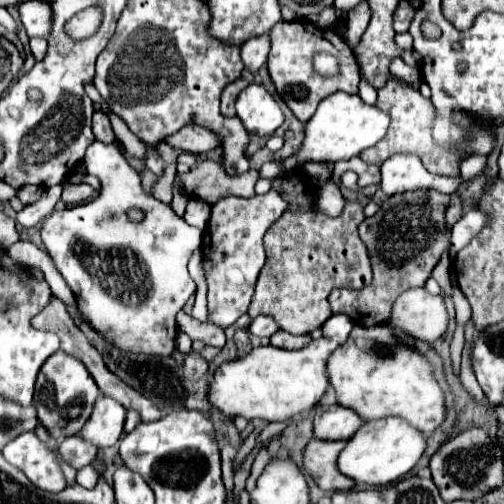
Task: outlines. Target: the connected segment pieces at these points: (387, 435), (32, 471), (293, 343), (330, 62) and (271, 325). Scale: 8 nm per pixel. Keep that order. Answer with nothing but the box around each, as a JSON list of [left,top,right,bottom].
[[337,417,425,485],[3,433,67,493],[271,331,311,349],[315,53,337,75],[249,317,279,337]]

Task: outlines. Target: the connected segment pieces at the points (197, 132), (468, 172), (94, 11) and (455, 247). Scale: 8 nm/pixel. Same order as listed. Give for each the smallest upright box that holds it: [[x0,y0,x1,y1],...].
[[167,125,219,153],[460,155,488,180],[65,6,103,41],[451,209,487,259]]

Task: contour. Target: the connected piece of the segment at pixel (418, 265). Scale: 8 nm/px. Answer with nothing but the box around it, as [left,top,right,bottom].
[329,191,449,327]

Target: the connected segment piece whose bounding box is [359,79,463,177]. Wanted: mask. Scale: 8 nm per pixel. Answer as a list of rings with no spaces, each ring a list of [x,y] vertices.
[[[387,81],[387,85],[383,85],[383,89],[377,91],[377,109],[387,111],[391,117],[391,125],[387,129],[387,135],[383,137],[383,141],[379,141],[379,145],[373,145],[371,149],[365,149],[359,157],[365,163],[371,165],[383,165],[383,161],[395,153],[407,153],[407,155],[417,155],[423,165],[435,173],[435,175],[447,175],[447,177],[455,177],[457,169],[459,169],[459,159],[463,157],[461,147],[455,149],[443,149],[439,145],[433,143],[431,139],[431,121],[435,117],[435,109],[431,105],[429,98],[423,97],[419,93],[419,89],[403,85],[399,81]]]

